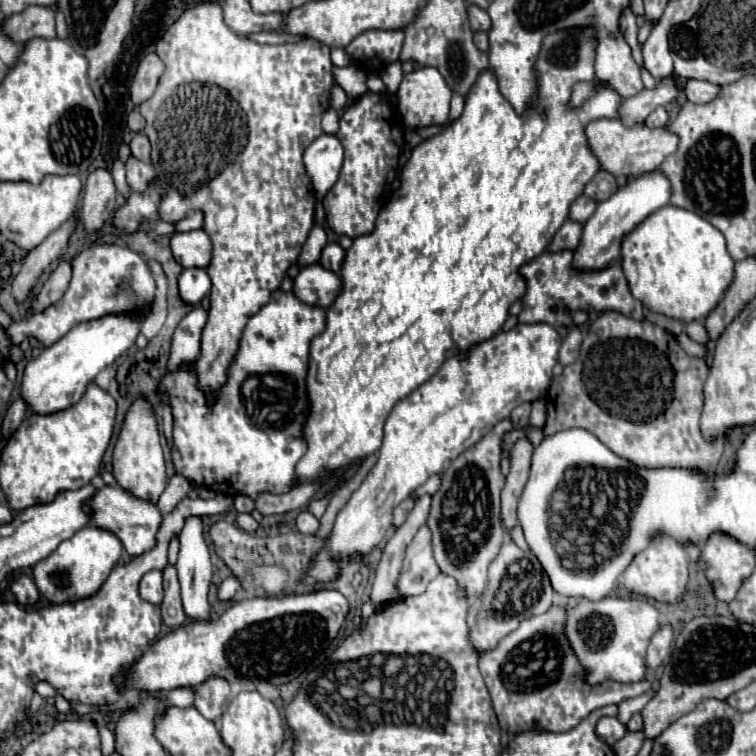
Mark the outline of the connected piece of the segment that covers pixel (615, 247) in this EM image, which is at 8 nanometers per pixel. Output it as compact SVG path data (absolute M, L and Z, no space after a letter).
M659 169L643 173L641 177L629 179L627 185L619 187L607 201L599 203L595 213L585 223L581 245L575 249L573 265L577 265L577 269L603 269L605 265L617 261L617 257L621 255L623 237L629 235L639 223L643 223L659 207L669 205L671 193L673 191L671 191L669 179Z

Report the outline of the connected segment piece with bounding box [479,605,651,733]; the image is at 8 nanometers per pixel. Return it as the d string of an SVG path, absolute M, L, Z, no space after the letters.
M553 605L547 613L521 621L521 625L513 633L505 635L495 649L481 655L479 669L503 729L519 733L535 727L537 723L543 731L569 731L593 709L609 703L621 703L627 697L637 697L651 689L649 681L629 685L617 681L587 685L587 669L581 667L569 639L565 637L565 617L565 607Z

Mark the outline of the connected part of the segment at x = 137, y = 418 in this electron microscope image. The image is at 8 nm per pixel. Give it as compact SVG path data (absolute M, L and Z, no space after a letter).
M145 397L135 399L125 415L125 421L115 441L115 451L113 451L113 475L125 491L133 493L135 497L149 499L151 503L159 499L159 495L163 493L167 485L165 457L161 449L157 419L155 419L151 403Z

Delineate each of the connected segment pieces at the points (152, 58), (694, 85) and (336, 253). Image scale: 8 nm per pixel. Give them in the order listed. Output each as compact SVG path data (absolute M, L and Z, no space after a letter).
M149 53L141 59L137 73L133 77L133 85L131 85L131 99L135 105L143 103L145 99L149 99L153 95L163 69L165 69L165 65L157 57L157 53Z
M689 79L685 83L685 95L693 103L709 103L719 95L719 91L721 91L721 85L713 85L709 81Z
M329 243L325 249L323 249L323 255L321 255L321 265L325 269L331 269L335 273L341 271L341 263L343 263L343 257L345 257L345 251L341 245L337 243Z

